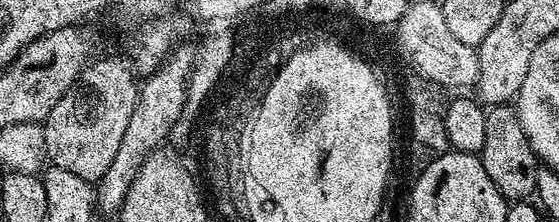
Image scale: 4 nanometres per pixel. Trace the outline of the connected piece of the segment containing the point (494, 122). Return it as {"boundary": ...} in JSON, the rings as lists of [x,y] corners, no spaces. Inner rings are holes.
{"boundary":[[[493,105],[486,110],[485,116],[487,126],[479,158],[483,169],[487,169],[487,177],[495,181],[495,189],[499,189],[506,201],[528,200],[537,189],[539,160],[531,149],[527,133],[519,121],[516,106]]]}

